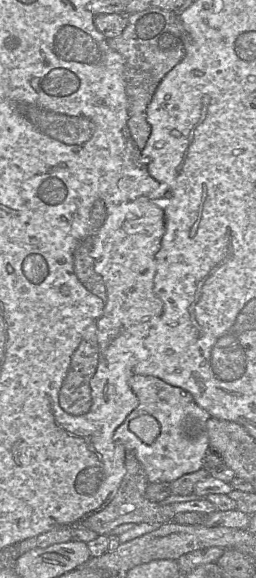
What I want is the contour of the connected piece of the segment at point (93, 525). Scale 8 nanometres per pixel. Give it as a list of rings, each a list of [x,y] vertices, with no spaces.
[[[126,450],[125,466],[126,473],[111,502],[101,511],[84,519],[84,526],[86,529],[96,532],[97,535],[109,535],[116,527],[127,523],[161,525],[173,521],[173,518],[180,513],[198,512],[209,515],[218,510],[207,498],[186,502],[176,502],[168,505],[151,502],[146,497],[146,488],[149,481],[142,465],[132,451]]]

